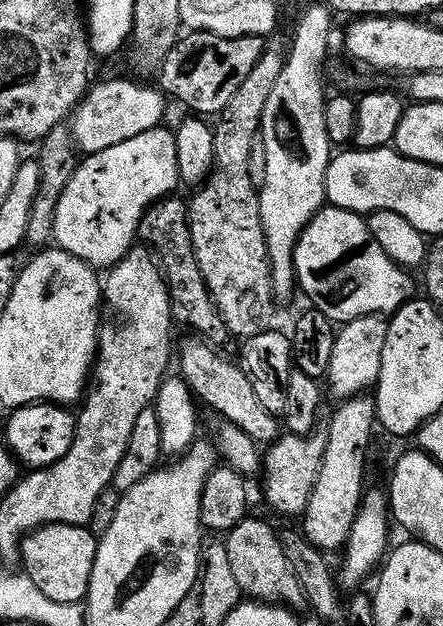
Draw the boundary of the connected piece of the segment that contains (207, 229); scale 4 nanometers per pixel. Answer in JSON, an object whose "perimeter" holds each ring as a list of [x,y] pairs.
{"perimeter":[[[278,41],[265,42],[260,59],[252,63],[252,71],[236,87],[232,99],[217,114],[213,122],[214,131],[214,162],[205,182],[193,190],[188,197],[188,220],[190,223],[190,238],[196,255],[196,263],[200,263],[200,275],[204,275],[204,283],[224,319],[227,330],[234,333],[238,339],[256,335],[261,329],[271,324],[270,316],[274,313],[274,288],[270,282],[270,260],[266,250],[264,231],[260,223],[260,207],[258,206],[258,189],[252,183],[252,175],[248,175],[248,155],[252,151],[252,139],[260,133],[264,103],[272,86],[286,62],[284,45]]]}

